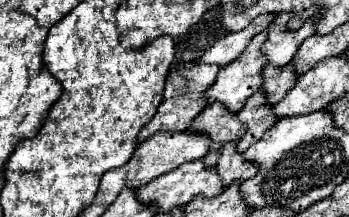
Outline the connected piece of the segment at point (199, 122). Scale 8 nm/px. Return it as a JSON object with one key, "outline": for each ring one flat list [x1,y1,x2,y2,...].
{"outline":[[210,104,192,120,192,124,186,132,204,134,210,138,210,150,202,160,204,160,206,168,212,168,218,162,220,148,226,142,238,140,240,134,244,132,244,126,222,104]]}

